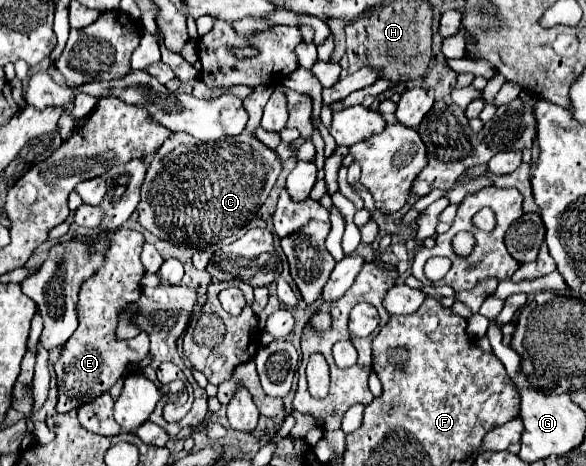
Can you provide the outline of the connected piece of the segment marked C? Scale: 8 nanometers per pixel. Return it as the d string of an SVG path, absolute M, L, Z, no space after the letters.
M259 85L251 91L251 95L245 99L245 109L249 113L249 121L247 121L245 131L237 137L221 137L217 141L203 143L203 141L197 141L195 137L191 137L189 133L173 133L161 145L161 149L155 153L153 161L149 163L143 191L141 191L141 203L137 207L139 223L147 231L151 231L155 237L169 241L173 245L179 245L179 247L203 249L207 245L213 245L213 243L219 243L219 241L231 237L237 229L245 227L245 223L249 223L257 215L259 207L269 197L269 191L275 185L275 181L283 169L277 153L273 149L269 149L267 145L263 145L253 135L253 131L259 127L263 107L265 107L267 99L271 97L271 93L273 93L273 89L265 87L265 85Z

